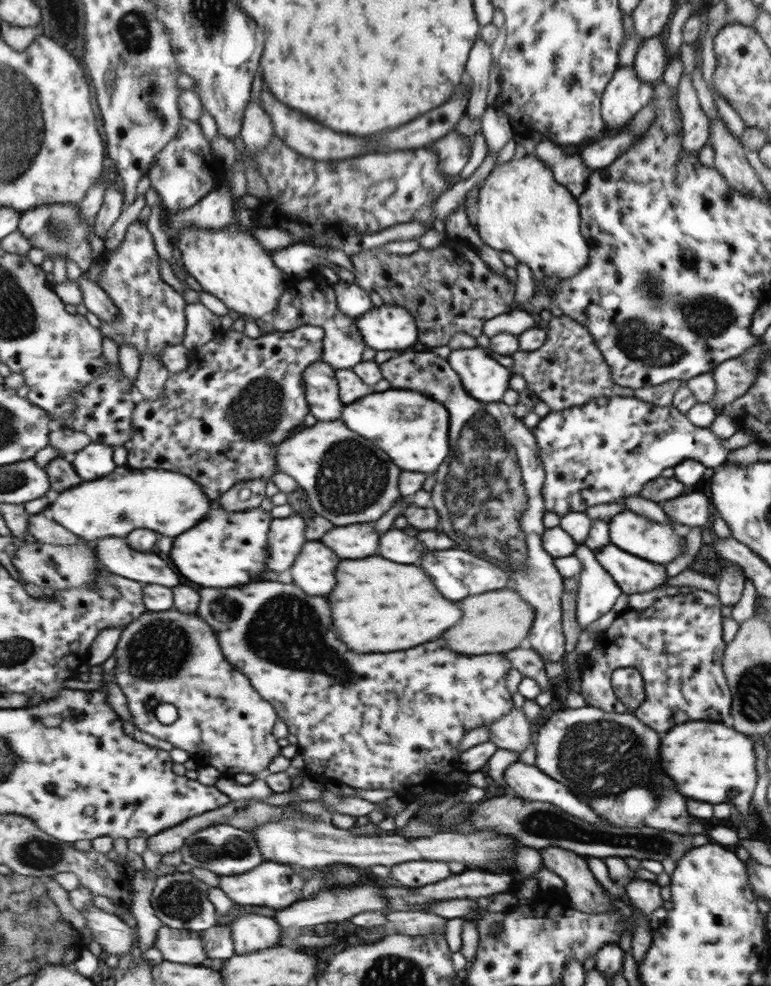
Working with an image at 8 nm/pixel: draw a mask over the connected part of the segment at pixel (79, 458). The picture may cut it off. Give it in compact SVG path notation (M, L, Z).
M92 443L72 457L72 461L85 481L101 479L119 467L114 462L114 447L102 443Z

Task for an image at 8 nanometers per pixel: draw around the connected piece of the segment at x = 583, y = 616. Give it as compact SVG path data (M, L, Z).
M583 543L573 554L582 561L582 570L577 578L579 588L576 596L576 618L582 630L598 620L616 604L622 595L618 583L594 558L594 553Z

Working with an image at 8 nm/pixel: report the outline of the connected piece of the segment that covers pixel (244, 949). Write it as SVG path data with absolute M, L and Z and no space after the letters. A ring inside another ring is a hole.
M244 913L231 923L237 954L245 955L280 946L284 928L275 918Z

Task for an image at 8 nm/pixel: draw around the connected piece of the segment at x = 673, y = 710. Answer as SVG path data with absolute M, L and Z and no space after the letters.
M693 589L688 594L678 596L663 595L653 606L645 609L627 609L619 615L610 628L600 632L596 638L596 646L584 655L581 671L582 696L590 706L607 713L628 713L628 707L614 695L610 679L619 668L633 667L642 675L645 688L644 701L632 714L646 720L650 728L658 728L658 732L668 732L670 728L690 722L690 720L710 720L722 722L730 716L732 693L722 672L722 654L724 654L724 638L722 638L721 600L706 590Z

